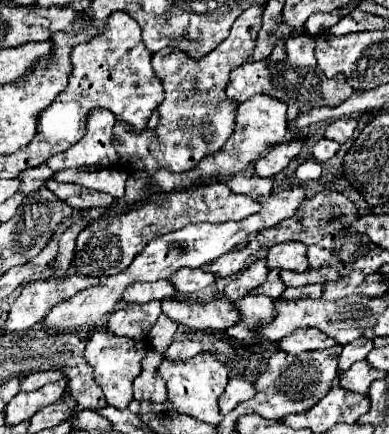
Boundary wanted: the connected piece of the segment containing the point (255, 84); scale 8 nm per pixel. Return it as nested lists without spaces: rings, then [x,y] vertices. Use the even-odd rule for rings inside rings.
[[[301,34],[301,38],[291,38],[285,44],[285,50],[287,50],[287,60],[281,66],[273,66],[273,70],[269,70],[269,66],[265,66],[265,60],[263,62],[245,62],[245,64],[237,66],[235,70],[231,70],[229,84],[225,90],[227,98],[241,104],[241,102],[249,100],[253,94],[275,96],[289,106],[289,122],[293,122],[299,114],[311,112],[313,108],[319,108],[319,106],[339,106],[349,96],[363,92],[363,90],[351,88],[345,74],[337,74],[335,78],[327,80],[327,76],[319,72],[317,60],[315,60],[315,38],[311,34]]]

